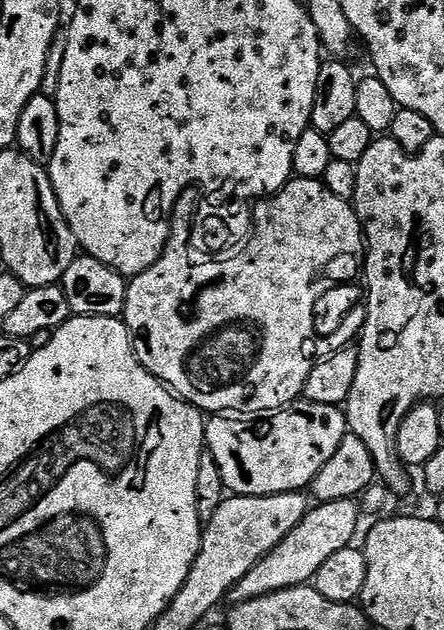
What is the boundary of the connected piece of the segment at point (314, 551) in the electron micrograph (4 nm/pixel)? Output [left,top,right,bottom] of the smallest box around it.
[228,499,360,605]

